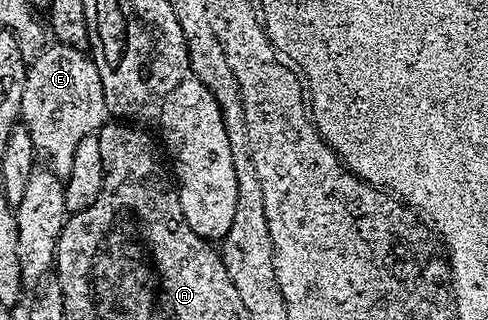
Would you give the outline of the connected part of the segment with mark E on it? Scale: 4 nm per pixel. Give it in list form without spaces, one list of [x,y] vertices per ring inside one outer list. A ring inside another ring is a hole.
[[[62,44],[52,45],[46,45],[41,53],[28,63],[20,121],[30,133],[36,153],[41,158],[45,157],[44,165],[58,178],[65,180],[72,170],[75,148],[79,142],[89,134],[96,135],[97,131],[106,125],[107,88],[99,80],[99,68],[95,68],[92,57],[84,49]]]

